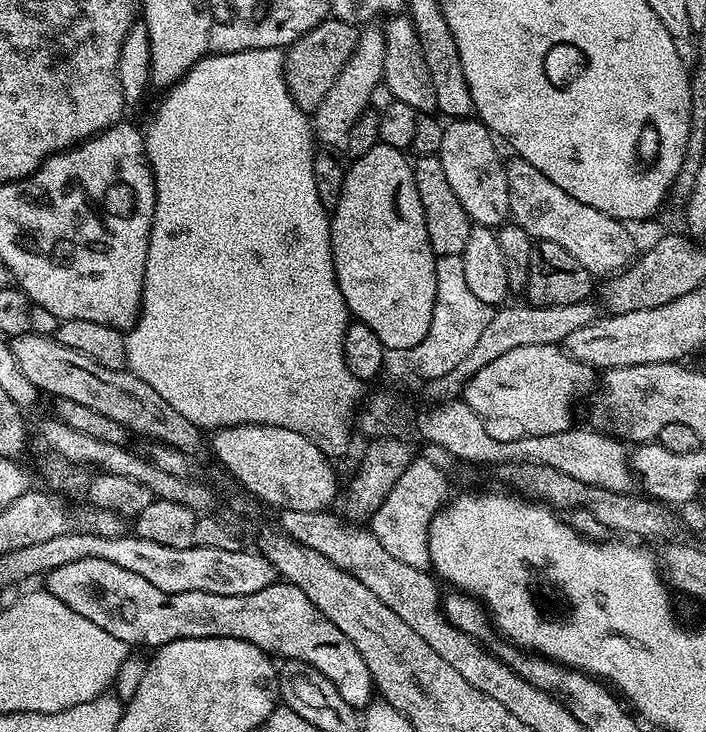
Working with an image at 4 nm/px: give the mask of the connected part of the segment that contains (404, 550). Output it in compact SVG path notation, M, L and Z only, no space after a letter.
M420 458L413 459L412 464L406 466L402 476L394 482L394 488L386 494L386 498L373 514L370 521L371 532L377 536L378 542L386 548L391 557L428 572L432 568L428 549L428 527L445 503L449 495L447 492L448 480L438 465Z

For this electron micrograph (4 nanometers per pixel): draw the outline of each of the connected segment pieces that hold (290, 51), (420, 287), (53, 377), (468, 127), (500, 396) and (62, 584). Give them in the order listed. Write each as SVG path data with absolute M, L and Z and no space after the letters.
M329 18L318 22L318 26L306 30L306 34L302 34L293 44L288 45L284 52L286 86L293 102L303 112L311 114L318 110L318 106L322 106L330 86L334 86L334 78L338 78L342 66L346 66L354 50L357 35L357 25Z
M375 144L370 150L366 150L366 154L355 157L347 165L344 181L342 182L342 190L338 198L338 206L331 213L330 223L332 225L332 261L334 262L334 270L338 278L338 286L342 290L342 298L346 302L349 313L359 323L370 326L370 330L374 330L374 334L378 334L378 338L384 343L385 349L392 348L400 354L407 353L408 349L418 345L418 342L426 337L427 331L430 330L431 318L434 316L435 304L435 264L437 255L430 246L430 238L426 234L426 218L422 210L422 202L418 198L418 186L414 186L414 174L412 173L412 160L409 159L401 149L394 146L386 146L385 144Z
M27 332L24 336L11 337L10 345L18 370L41 393L49 392L52 398L78 402L90 410L98 410L105 418L118 422L129 433L146 436L146 440L166 446L174 446L185 454L193 454L200 448L201 429L182 418L166 398L161 398L142 378L130 371L107 369L94 358L59 343L51 335L40 336Z
M456 118L444 124L439 158L442 170L450 181L462 210L472 219L473 225L481 224L496 230L509 219L510 194L506 182L506 164L496 153L497 137L476 118Z
M547 344L546 346L518 346L514 350L509 350L508 353L502 354L502 358L494 358L494 362L482 366L482 370L478 370L473 374L473 376L469 378L467 384L464 385L462 399L465 404L470 406L470 410L474 410L474 414L478 414L478 418L482 418L482 422L486 426L486 431L489 432L490 438L498 438L498 442L510 442L511 440L517 440L523 436L558 434L559 432L565 432L567 428L573 427L574 420L572 420L572 407L575 406L576 399L578 399L588 387L590 387L589 389L593 387L592 375L594 375L594 369L591 365L578 362L573 356L568 355L559 344Z
M96 557L80 558L76 562L66 562L56 569L50 569L42 581L46 591L70 606L74 614L90 618L94 626L102 626L106 634L122 638L126 645L141 644L147 650L155 650L182 638L238 638L258 646L273 657L282 656L285 661L297 660L316 667L337 687L338 693L352 708L363 710L374 699L372 675L370 670L366 670L366 662L362 662L362 654L358 654L354 642L350 642L350 638L346 638L346 634L342 634L342 630L338 630L338 626L334 626L334 622L330 622L330 618L326 618L326 614L322 614L322 610L318 610L318 606L314 606L314 602L310 602L310 598L306 598L306 594L302 594L302 590L293 584L275 582L254 594L212 594L203 590L167 593L158 590L153 583L146 582L141 575L124 570L105 558Z

